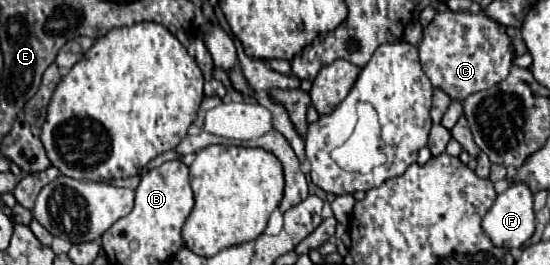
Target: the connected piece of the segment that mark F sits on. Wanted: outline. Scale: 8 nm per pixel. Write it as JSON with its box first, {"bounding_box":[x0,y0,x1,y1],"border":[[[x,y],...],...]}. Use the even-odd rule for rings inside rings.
{"bounding_box":[482,184,534,248],"border":[[[512,184],[500,194],[482,220],[482,230],[500,248],[520,248],[534,234],[532,192],[526,184]]]}

